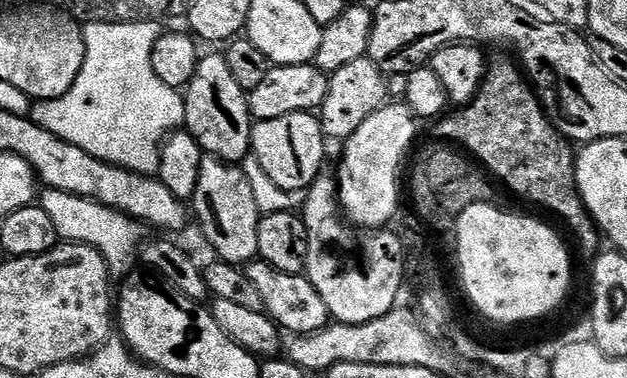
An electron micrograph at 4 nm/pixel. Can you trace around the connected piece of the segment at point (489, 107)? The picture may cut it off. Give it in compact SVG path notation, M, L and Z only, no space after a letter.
M512 56L509 57L497 57L494 61L492 58L488 62L485 78L475 99L470 105L446 112L436 122L437 133L445 140L442 142L452 143L476 158L511 192L562 217L569 224L570 231L577 236L582 251L589 259L596 258L602 248L603 237L597 222L587 211L577 186L574 146L549 122L536 88L529 84L520 64Z

